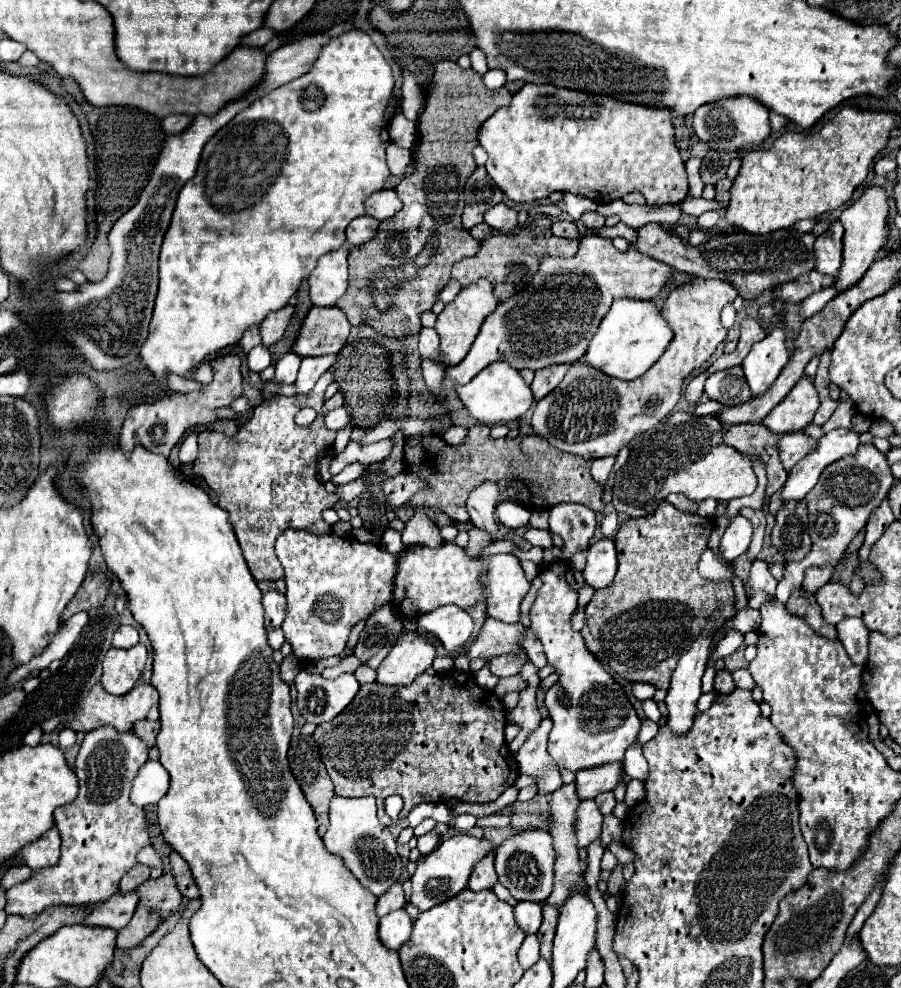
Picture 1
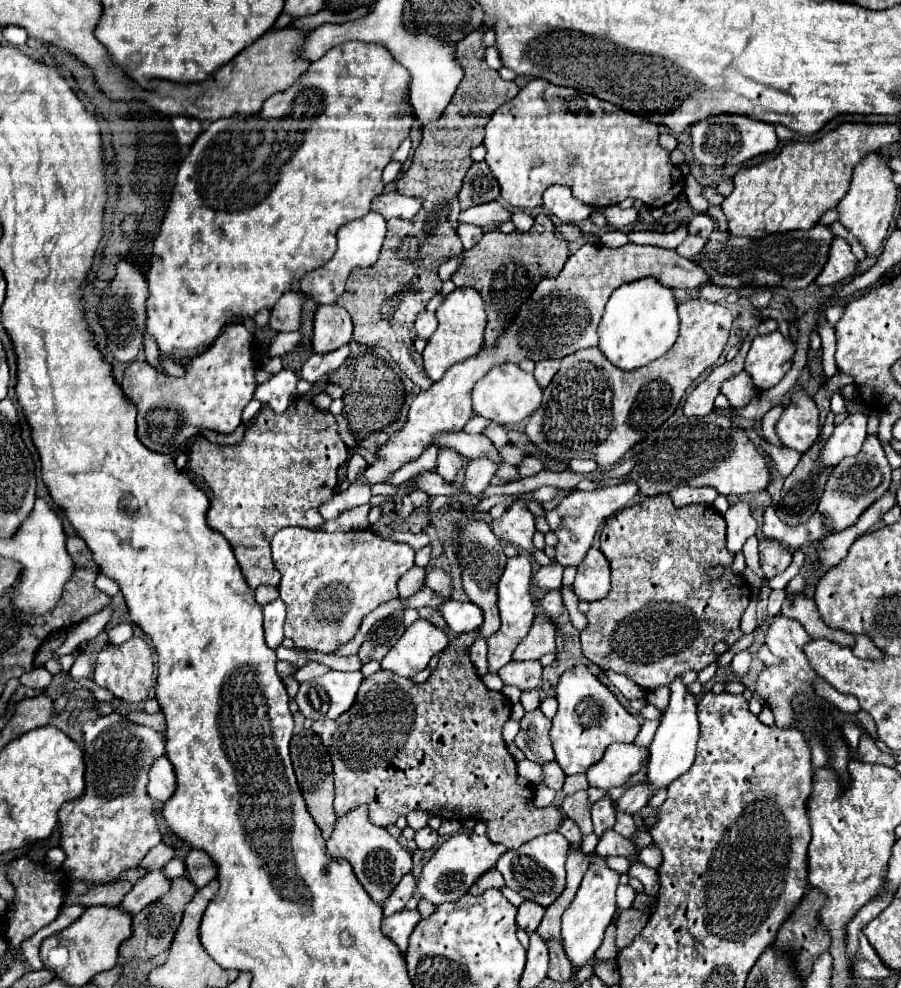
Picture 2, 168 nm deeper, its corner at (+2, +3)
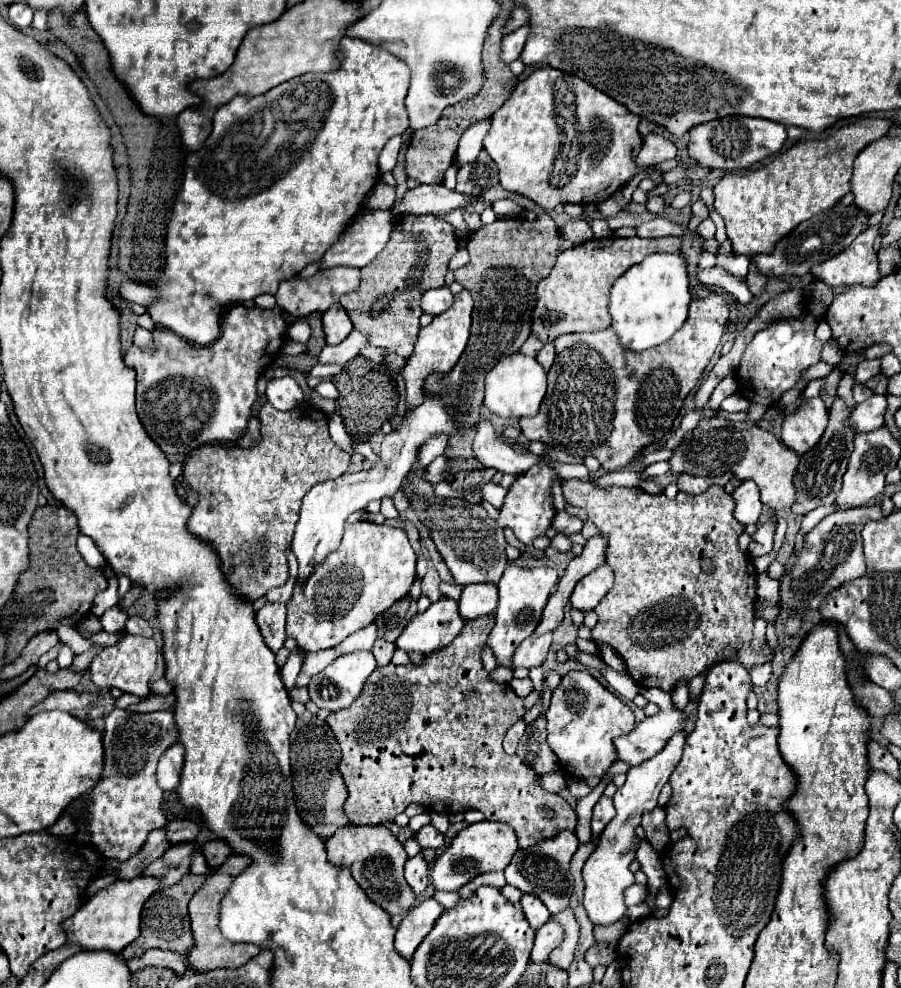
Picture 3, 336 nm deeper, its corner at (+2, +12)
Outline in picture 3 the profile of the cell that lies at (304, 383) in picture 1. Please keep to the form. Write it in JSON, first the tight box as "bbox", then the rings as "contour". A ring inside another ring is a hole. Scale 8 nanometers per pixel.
{"bbox":[317,330,367,366],"contour":[[[353,330],[341,344],[337,344],[337,346],[329,346],[327,344],[321,350],[317,362],[319,364],[341,364],[343,366],[349,360],[353,360],[365,344],[367,344],[367,336],[361,334],[361,332],[357,332],[357,330]]]}

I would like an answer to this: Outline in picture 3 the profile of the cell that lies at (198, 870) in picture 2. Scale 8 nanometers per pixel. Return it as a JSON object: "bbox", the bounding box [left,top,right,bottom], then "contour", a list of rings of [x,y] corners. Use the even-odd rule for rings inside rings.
{"bbox":[201,840,231,870],"contour":[[[209,840],[209,842],[201,844],[201,852],[207,860],[207,866],[213,870],[219,864],[223,864],[223,860],[231,854],[231,848],[223,840]]]}

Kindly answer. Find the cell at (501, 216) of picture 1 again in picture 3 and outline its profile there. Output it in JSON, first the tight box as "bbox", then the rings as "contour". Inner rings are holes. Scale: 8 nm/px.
{"bbox":[391,186,477,216],"contour":[[[417,186],[413,190],[407,190],[407,194],[401,200],[395,200],[391,206],[391,212],[395,216],[399,214],[443,214],[453,210],[463,210],[477,198],[459,194],[455,190],[439,186]]]}

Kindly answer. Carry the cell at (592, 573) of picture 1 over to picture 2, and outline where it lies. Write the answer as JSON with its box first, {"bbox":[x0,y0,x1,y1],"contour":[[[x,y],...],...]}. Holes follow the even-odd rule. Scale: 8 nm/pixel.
{"bbox":[575,547,611,601],"contour":[[[591,547],[583,563],[577,567],[577,577],[575,577],[575,595],[579,601],[599,601],[607,597],[611,591],[611,577],[609,577],[609,563],[601,549]]]}

